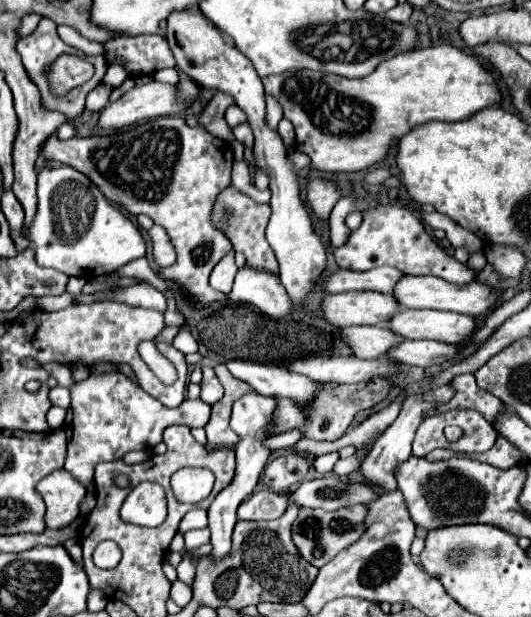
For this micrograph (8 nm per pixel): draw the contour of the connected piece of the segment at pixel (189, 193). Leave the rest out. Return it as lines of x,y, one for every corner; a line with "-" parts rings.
162,116
112,136
62,142
54,134
44,144
42,154
86,174
110,202
124,206
130,214
148,214
168,230
178,258
170,268
162,268
162,278
178,282
198,304
224,298
210,288
208,276
216,262
232,250
232,244
212,226
210,210
216,196
230,186
230,142
208,134
200,126
190,128
178,116

